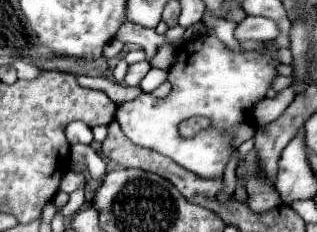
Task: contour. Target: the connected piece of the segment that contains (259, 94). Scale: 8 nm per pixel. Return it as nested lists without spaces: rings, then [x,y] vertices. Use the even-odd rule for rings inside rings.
[[[204,25],[204,35],[184,41],[178,47],[180,51],[176,53],[176,61],[168,69],[172,93],[164,99],[158,99],[152,93],[140,93],[132,101],[116,103],[114,119],[134,145],[150,147],[204,179],[220,179],[232,159],[232,153],[236,151],[232,145],[232,129],[244,121],[250,121],[254,107],[266,97],[266,91],[278,77],[276,67],[280,61],[274,57],[278,47],[274,47],[272,41],[260,51],[236,53],[214,35],[212,25]],[[192,115],[204,115],[212,125],[198,131],[194,137],[182,137],[178,133],[178,125]]]

